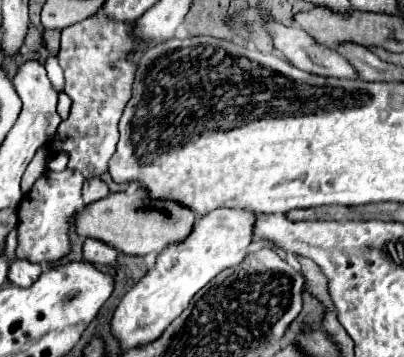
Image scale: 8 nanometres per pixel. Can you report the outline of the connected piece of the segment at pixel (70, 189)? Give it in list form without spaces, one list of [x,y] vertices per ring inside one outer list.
[[[74,170],[64,172],[46,172],[42,174],[32,190],[22,198],[18,204],[18,246],[16,258],[28,260],[34,264],[48,264],[58,262],[60,258],[68,256],[72,250],[68,230],[74,226],[74,216],[82,206],[82,182],[84,176]]]

